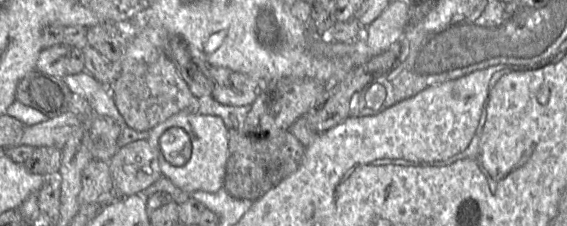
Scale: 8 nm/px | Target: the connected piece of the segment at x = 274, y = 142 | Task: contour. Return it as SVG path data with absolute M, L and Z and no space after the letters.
M229 129L228 158L223 188L236 199L256 201L282 180L295 172L304 156L305 147L289 131L267 137L249 137Z

